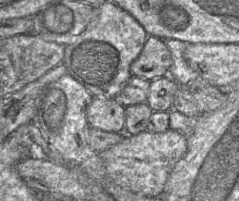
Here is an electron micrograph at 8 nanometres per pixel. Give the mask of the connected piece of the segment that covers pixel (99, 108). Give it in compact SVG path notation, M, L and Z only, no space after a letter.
M93 97L86 111L90 127L105 132L125 131L125 107L116 99Z

